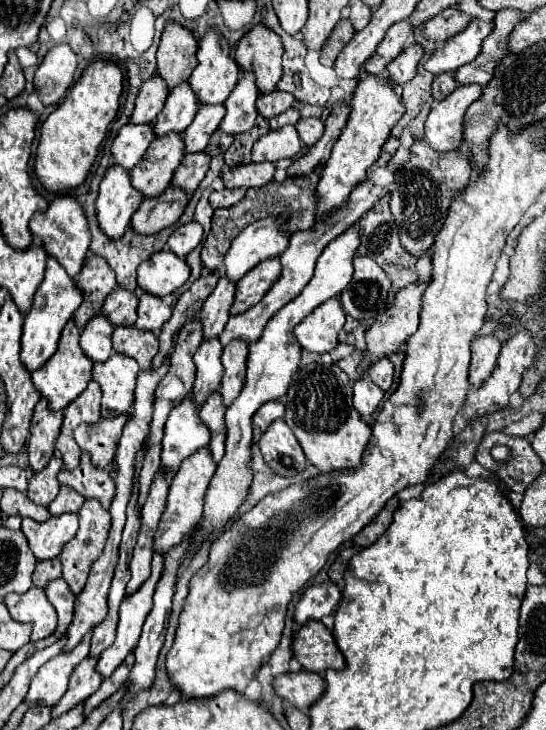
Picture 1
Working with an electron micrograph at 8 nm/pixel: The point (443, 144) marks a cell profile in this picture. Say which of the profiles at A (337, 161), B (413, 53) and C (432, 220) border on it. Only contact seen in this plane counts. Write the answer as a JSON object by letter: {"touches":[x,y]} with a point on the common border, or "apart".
{"A":"apart","B":"apart","C":{"touches":[436,149]}}

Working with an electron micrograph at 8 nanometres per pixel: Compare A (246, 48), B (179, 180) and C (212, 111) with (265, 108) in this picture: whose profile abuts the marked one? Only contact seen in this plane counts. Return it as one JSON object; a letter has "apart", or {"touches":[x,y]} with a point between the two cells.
{"A":{"touches":[267,92]},"B":"apart","C":"apart"}

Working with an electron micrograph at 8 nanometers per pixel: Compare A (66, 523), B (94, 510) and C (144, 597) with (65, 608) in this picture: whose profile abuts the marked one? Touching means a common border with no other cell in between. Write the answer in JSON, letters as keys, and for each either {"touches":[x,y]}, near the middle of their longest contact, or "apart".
{"A":"apart","B":{"touches":[68,585]},"C":"apart"}

